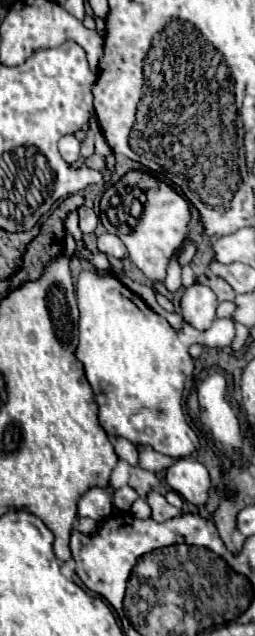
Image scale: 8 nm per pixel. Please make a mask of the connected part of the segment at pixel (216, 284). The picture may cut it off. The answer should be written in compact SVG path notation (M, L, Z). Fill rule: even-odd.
M199 276L196 279L196 282L200 284L208 284L214 292L216 292L216 296L218 296L218 300L222 302L222 300L234 300L234 296L236 296L236 292L224 282L224 280L220 280L220 278L216 278L216 276Z

